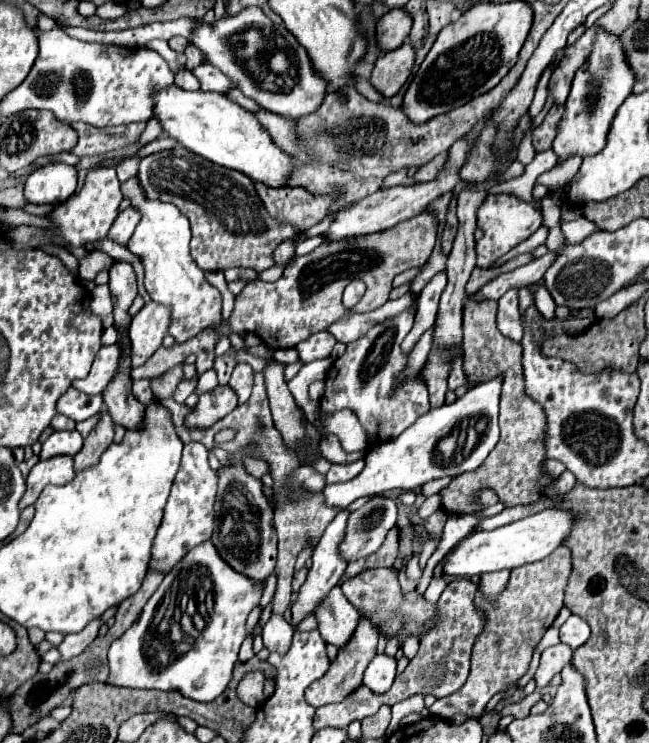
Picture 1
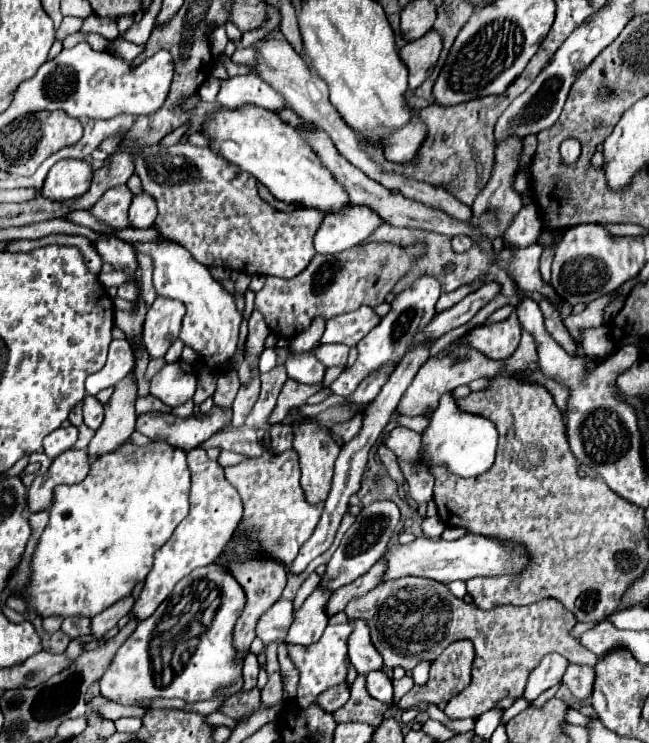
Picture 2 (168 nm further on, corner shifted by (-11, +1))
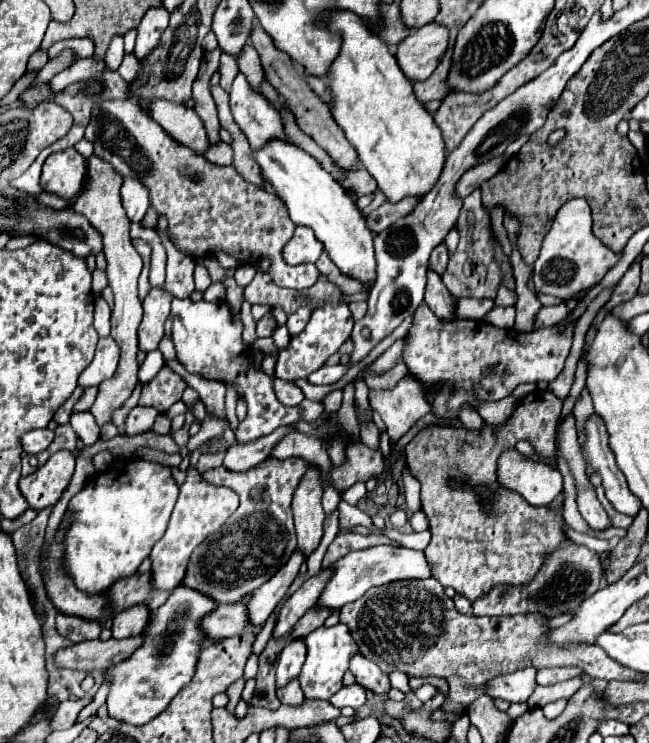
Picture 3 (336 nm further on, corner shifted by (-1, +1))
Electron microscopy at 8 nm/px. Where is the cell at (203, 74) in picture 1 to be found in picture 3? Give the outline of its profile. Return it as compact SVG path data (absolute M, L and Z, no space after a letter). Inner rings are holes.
M242 72L234 78L230 108L234 122L246 134L250 146L262 146L262 142L268 142L270 138L286 138L280 114L258 90L252 88Z

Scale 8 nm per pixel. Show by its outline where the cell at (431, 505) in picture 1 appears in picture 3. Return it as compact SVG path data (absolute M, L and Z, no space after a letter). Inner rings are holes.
M407 468L403 469L402 478L405 488L406 508L410 512L418 512L421 509L420 483L410 474Z

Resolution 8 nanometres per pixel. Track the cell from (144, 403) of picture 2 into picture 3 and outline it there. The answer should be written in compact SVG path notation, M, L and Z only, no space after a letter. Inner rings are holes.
M134 406L126 418L126 424L124 424L124 434L128 436L134 436L134 434L140 434L140 432L146 432L146 430L152 430L152 424L158 416L158 410L154 408L146 408L146 406Z

